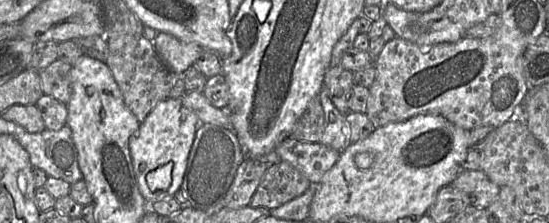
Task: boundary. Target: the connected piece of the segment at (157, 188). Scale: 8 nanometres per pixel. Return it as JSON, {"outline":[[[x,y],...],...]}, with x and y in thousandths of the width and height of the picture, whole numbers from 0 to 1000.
{"outline":[[[326,444],[291,453],[235,623],[235,668],[251,843],[270,915],[315,888],[330,852],[342,704],[359,578],[368,561],[361,520]]]}

